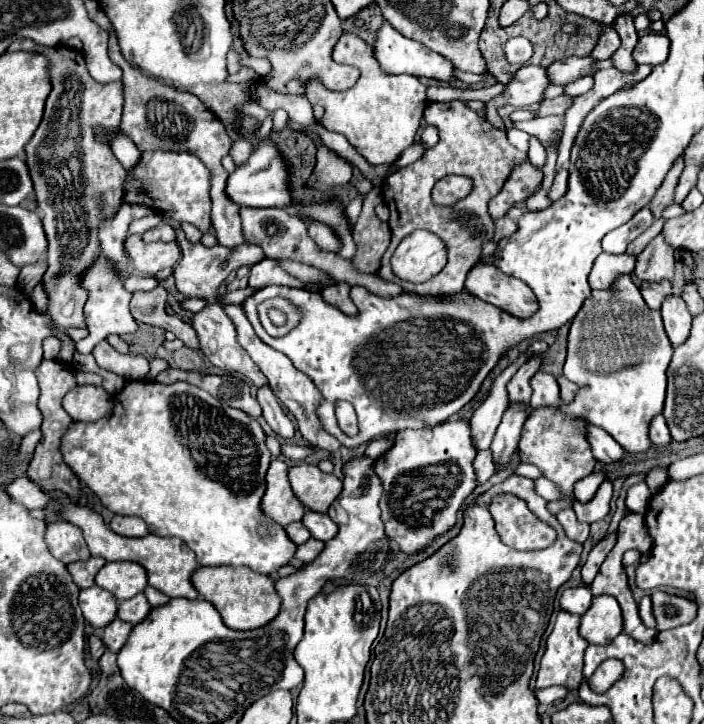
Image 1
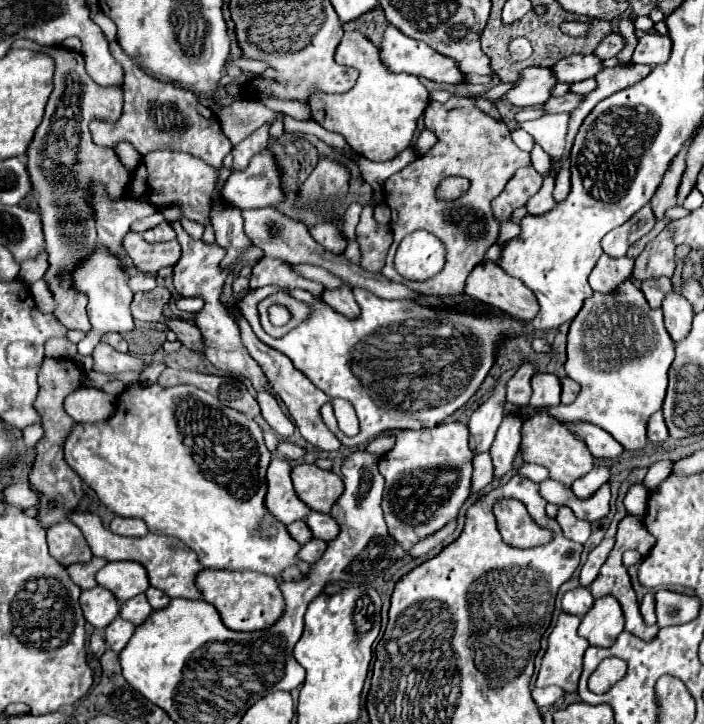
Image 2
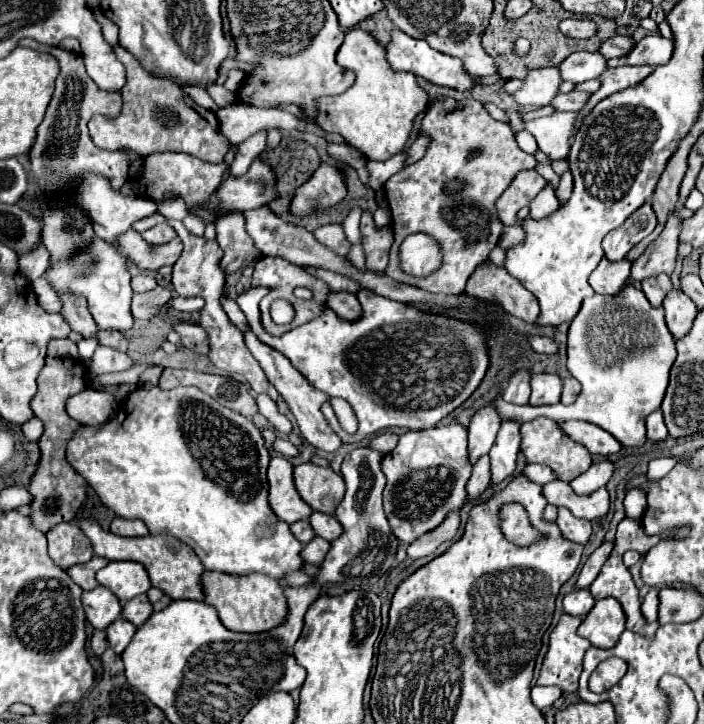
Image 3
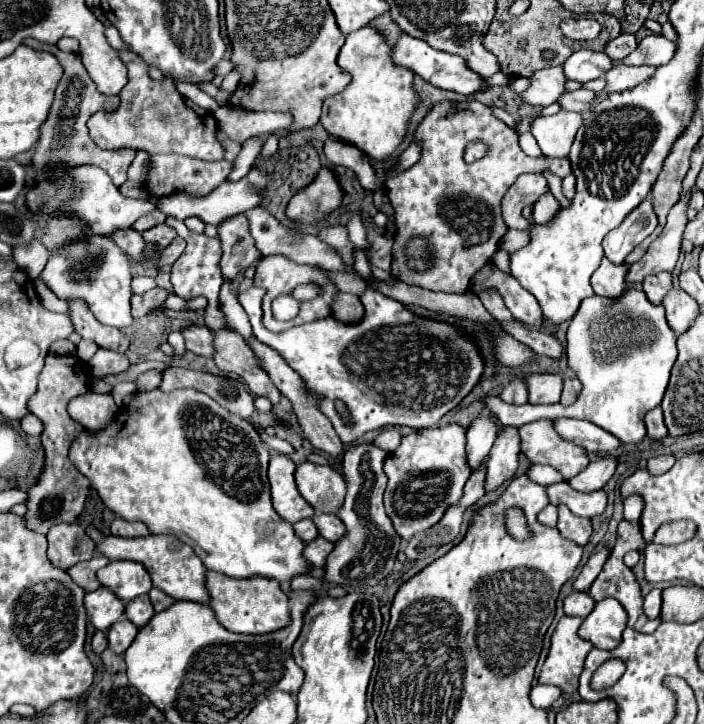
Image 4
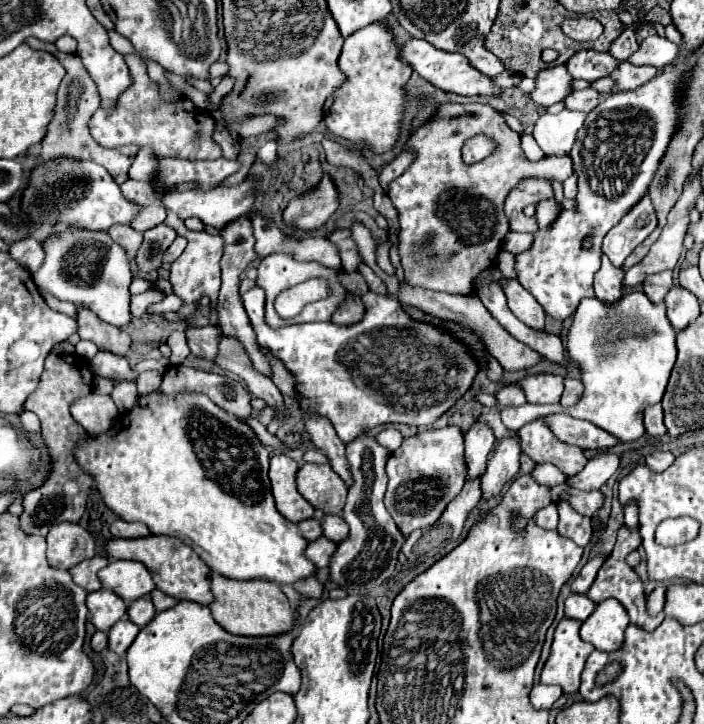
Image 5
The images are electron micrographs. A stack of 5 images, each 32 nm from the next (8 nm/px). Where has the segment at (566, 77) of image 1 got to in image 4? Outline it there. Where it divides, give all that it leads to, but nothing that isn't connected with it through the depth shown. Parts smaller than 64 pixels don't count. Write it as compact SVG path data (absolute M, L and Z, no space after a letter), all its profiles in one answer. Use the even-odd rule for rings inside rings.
M578 50L564 64L564 72L568 72L568 80L588 82L602 78L608 70L614 68L614 60L604 52L594 50Z

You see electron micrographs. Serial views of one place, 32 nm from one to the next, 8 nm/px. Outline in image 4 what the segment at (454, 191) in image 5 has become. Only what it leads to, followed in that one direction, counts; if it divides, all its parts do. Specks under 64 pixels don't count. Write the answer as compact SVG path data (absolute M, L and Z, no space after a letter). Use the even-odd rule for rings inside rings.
M446 100L434 105L417 128L412 142L422 148L420 160L386 182L386 194L396 210L398 228L392 248L396 256L392 276L398 278L400 274L402 282L434 292L466 294L472 276L490 262L508 230L500 212L500 200L520 174L552 172L564 178L572 172L568 158L528 158L518 146L518 134L496 118L490 106L474 100L466 104ZM468 140L488 140L488 144L492 144L488 156L466 164L464 144L468 144ZM418 236L428 240L432 252L432 268L422 272L410 270L406 260L406 242Z

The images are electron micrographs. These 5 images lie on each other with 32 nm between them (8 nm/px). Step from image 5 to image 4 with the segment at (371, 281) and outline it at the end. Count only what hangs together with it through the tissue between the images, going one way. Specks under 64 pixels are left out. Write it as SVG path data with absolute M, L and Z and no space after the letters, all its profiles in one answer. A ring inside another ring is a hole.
M356 250L356 252L354 252L354 258L356 258L356 262L354 262L354 270L361 276L367 277L372 281L376 280L370 266L368 266L368 260L366 260L364 252L362 252L362 250Z

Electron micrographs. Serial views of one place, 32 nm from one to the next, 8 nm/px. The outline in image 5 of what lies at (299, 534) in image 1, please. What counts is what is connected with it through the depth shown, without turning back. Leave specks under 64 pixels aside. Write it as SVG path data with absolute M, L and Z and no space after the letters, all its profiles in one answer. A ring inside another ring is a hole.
M318 514L318 516L310 518L310 520L302 520L302 522L298 524L302 536L304 536L308 542L312 542L312 540L316 540L316 538L322 536L322 522L320 522L320 518L322 518L322 514Z

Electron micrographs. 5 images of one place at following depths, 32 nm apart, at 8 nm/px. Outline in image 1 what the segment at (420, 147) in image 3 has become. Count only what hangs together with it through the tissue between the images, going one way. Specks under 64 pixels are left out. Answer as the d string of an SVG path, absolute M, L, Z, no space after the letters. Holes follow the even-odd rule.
M434 126L426 127L421 135L420 142L424 144L426 149L429 149L438 143L438 130Z

